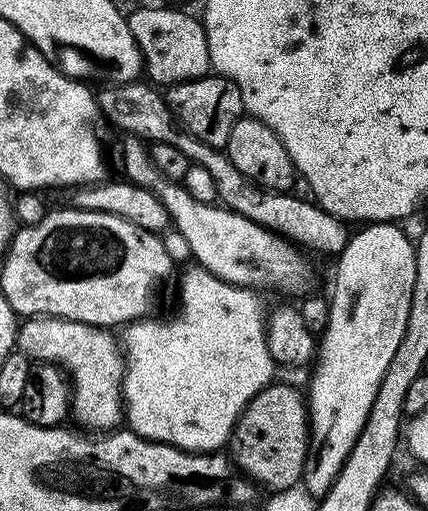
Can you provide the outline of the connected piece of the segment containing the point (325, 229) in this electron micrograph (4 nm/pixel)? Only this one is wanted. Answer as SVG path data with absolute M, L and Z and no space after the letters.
M187 130L180 136L180 152L186 156L189 163L209 169L210 176L214 178L214 184L218 190L236 188L244 191L241 197L225 199L224 204L228 209L246 216L247 219L279 234L287 241L298 242L296 244L301 247L306 246L324 254L332 254L331 256L339 255L345 247L350 232L344 220L326 213L317 203L292 196L293 193L290 192L268 191L264 187L257 186L251 179L245 177L240 169L236 168L225 151L207 145Z

